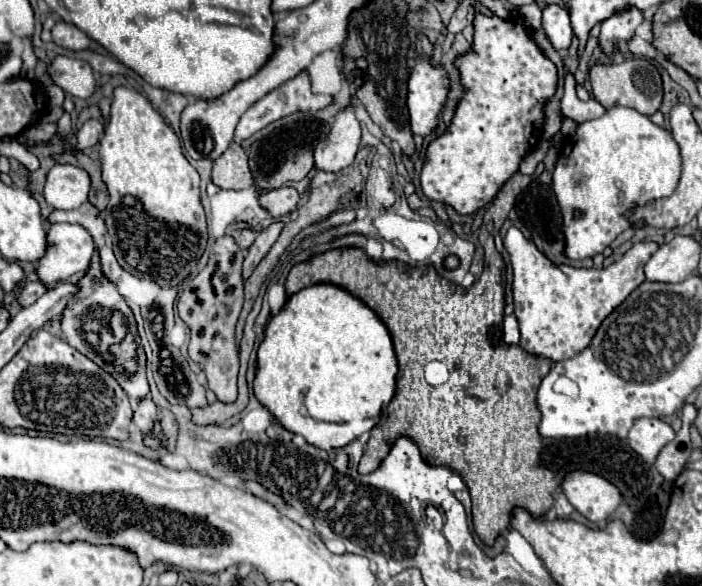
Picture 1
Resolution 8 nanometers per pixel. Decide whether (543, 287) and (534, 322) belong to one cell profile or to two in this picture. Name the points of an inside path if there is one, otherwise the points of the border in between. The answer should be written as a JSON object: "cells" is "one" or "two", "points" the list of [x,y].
{"cells":"one","points":[[541,304]]}

